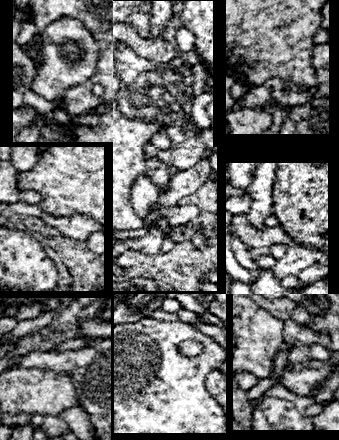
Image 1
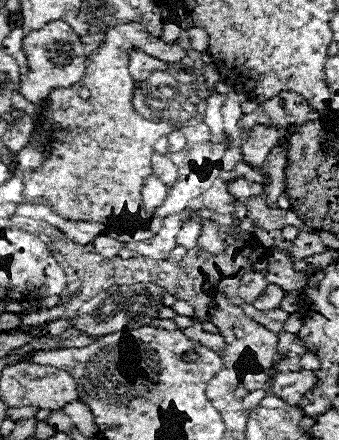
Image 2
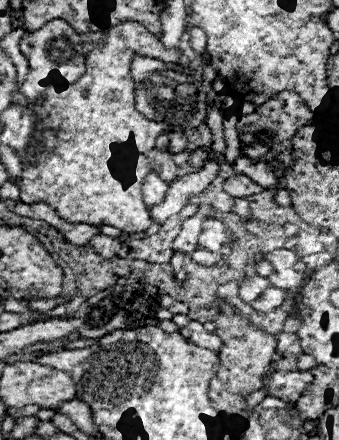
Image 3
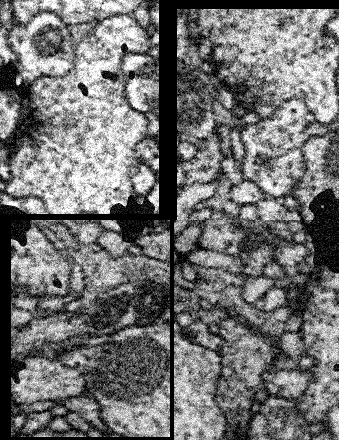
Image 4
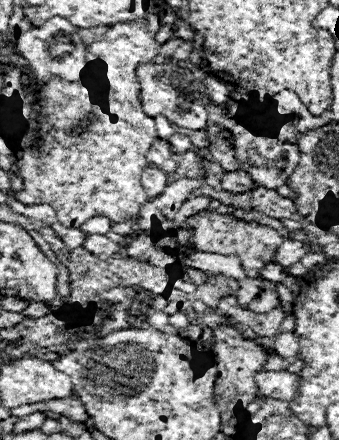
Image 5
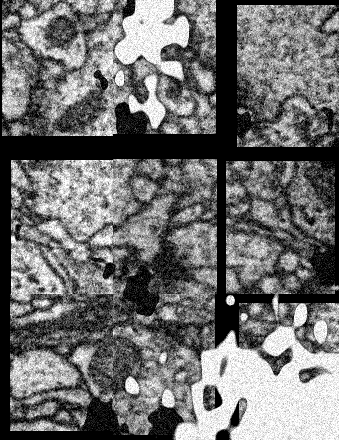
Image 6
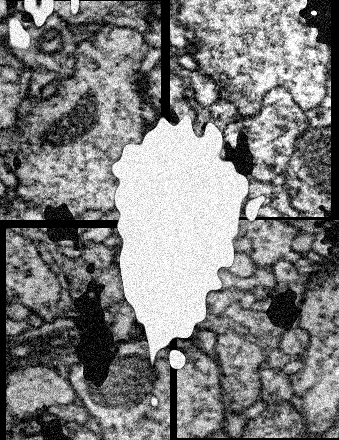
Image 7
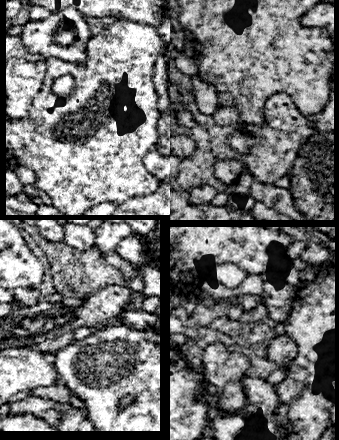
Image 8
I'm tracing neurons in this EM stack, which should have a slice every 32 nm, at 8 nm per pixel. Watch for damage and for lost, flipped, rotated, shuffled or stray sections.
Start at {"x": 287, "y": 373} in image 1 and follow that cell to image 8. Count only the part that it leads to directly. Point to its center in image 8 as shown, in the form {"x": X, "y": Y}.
{"x": 261, "y": 401}

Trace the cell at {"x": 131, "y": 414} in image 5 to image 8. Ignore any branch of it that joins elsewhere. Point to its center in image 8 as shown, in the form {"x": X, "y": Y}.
{"x": 117, "y": 361}

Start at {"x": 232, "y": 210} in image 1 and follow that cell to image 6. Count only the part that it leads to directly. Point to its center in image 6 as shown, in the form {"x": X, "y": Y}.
{"x": 234, "y": 192}

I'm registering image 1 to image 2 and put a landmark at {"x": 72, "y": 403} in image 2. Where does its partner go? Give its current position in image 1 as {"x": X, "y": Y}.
{"x": 70, "y": 407}

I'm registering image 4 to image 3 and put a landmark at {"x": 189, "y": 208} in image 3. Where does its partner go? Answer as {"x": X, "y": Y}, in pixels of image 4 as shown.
{"x": 196, "y": 217}

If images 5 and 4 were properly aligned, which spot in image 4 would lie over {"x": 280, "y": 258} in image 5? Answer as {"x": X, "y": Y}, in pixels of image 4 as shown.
{"x": 284, "y": 257}

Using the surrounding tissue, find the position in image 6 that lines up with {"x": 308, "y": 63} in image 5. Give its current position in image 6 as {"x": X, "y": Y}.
{"x": 318, "y": 67}

